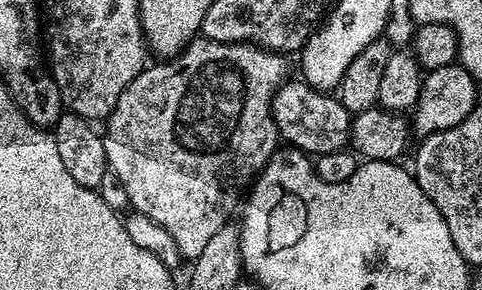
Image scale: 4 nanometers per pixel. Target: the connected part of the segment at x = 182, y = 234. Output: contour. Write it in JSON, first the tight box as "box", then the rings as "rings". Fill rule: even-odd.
{"box":[102,37,284,261],"rings":[[[195,37],[187,43],[186,48],[173,61],[158,61],[155,67],[150,65],[143,69],[127,85],[124,93],[120,93],[120,101],[116,101],[114,112],[104,121],[106,131],[104,130],[102,140],[104,141],[107,168],[112,172],[113,178],[114,175],[118,178],[118,183],[122,186],[127,201],[131,203],[129,206],[135,211],[152,217],[152,221],[156,221],[156,225],[163,227],[172,237],[172,241],[176,241],[183,260],[193,261],[200,257],[200,253],[204,253],[204,249],[208,245],[208,241],[212,241],[216,229],[220,229],[233,216],[230,214],[233,213],[234,206],[236,206],[235,211],[239,206],[240,196],[253,184],[258,172],[265,167],[266,162],[280,146],[280,136],[270,108],[274,94],[278,92],[278,88],[284,82],[282,67],[277,63],[277,59],[280,59],[278,52],[269,51],[251,43],[221,43],[203,37]]]}

